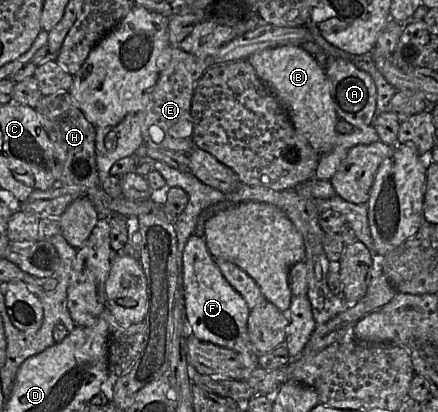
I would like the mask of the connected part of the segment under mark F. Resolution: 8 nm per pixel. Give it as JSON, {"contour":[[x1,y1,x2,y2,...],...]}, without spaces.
{"contour":[[193,233,182,254,185,317,199,340,244,352,251,350,247,332,250,309,244,298,229,284,209,252,204,237]]}

